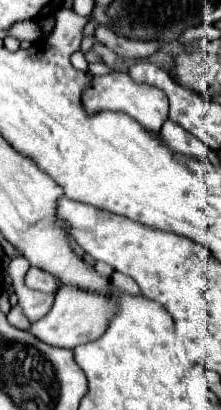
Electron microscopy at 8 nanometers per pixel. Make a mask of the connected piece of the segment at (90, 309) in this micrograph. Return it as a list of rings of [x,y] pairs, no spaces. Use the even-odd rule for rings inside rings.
[[[62,286],[56,292],[56,298],[54,298],[50,312],[44,318],[40,318],[38,322],[34,322],[30,326],[30,330],[32,330],[32,336],[36,336],[44,344],[72,350],[80,344],[92,342],[98,336],[102,336],[106,326],[108,326],[108,320],[112,318],[112,312],[114,312],[112,300],[98,296],[98,294],[92,294],[92,292],[82,292],[76,288],[64,288]]]

